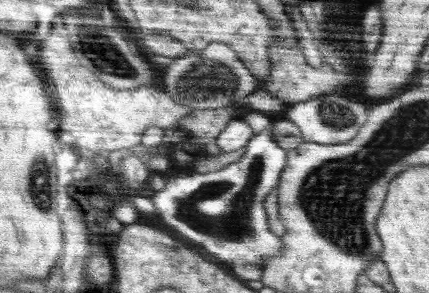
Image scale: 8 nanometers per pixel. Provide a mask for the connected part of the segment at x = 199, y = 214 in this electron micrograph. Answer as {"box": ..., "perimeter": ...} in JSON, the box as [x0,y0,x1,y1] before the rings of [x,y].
{"box":[152,127,287,267],"perimeter":[[[271,127],[254,134],[245,145],[246,151],[238,161],[217,171],[198,173],[196,171],[172,173],[164,189],[152,196],[156,213],[187,243],[205,254],[212,255],[226,264],[241,263],[263,267],[270,258],[280,254],[283,239],[269,228],[269,217],[265,210],[265,199],[278,188],[283,169],[287,165],[287,149],[280,146],[271,135]]]}

